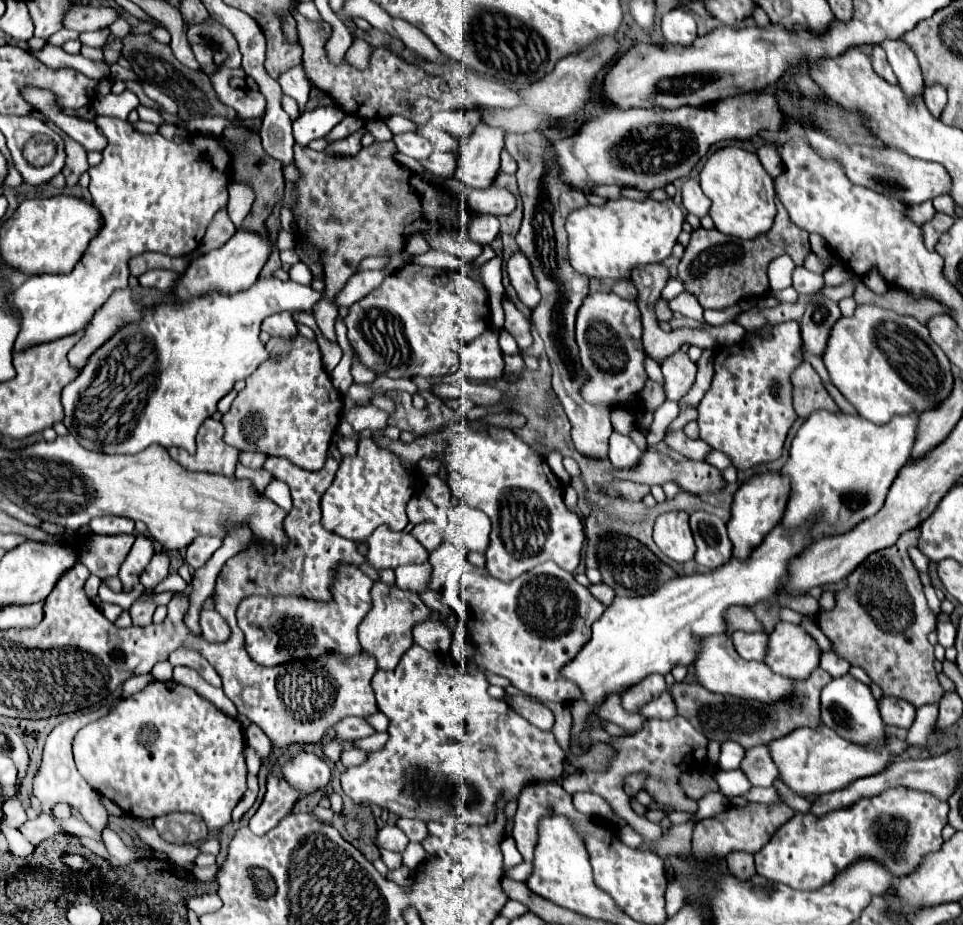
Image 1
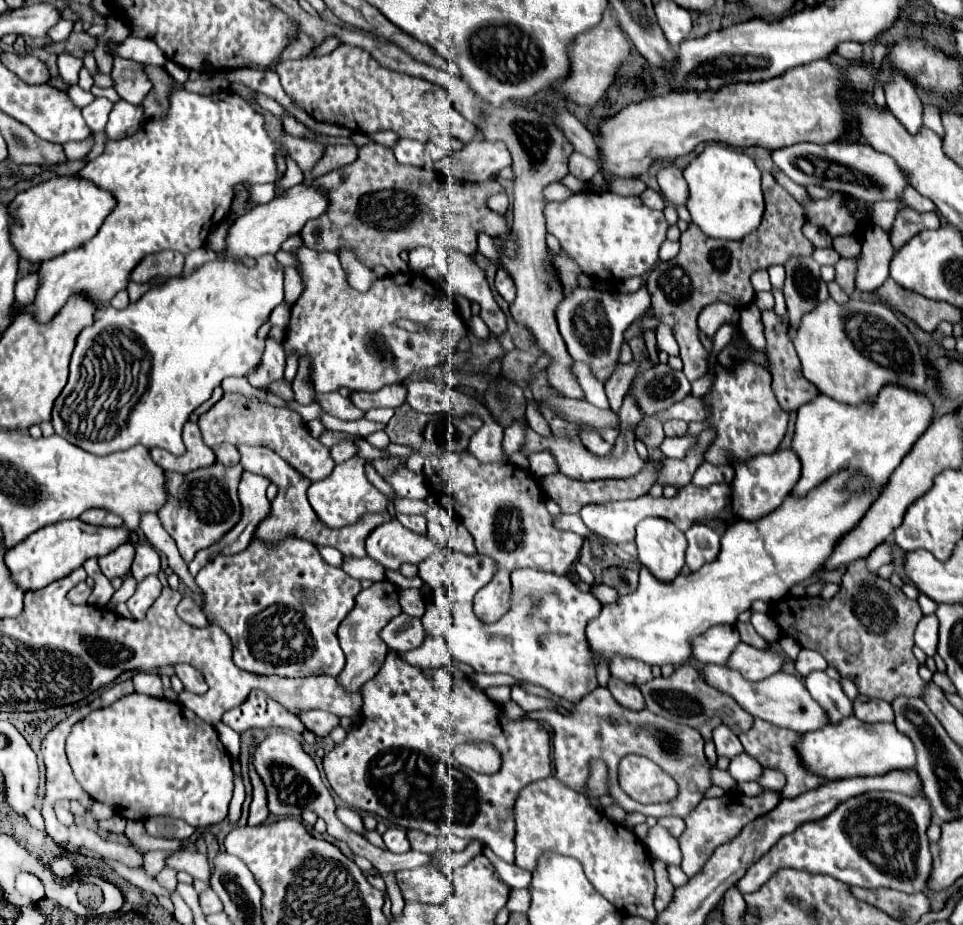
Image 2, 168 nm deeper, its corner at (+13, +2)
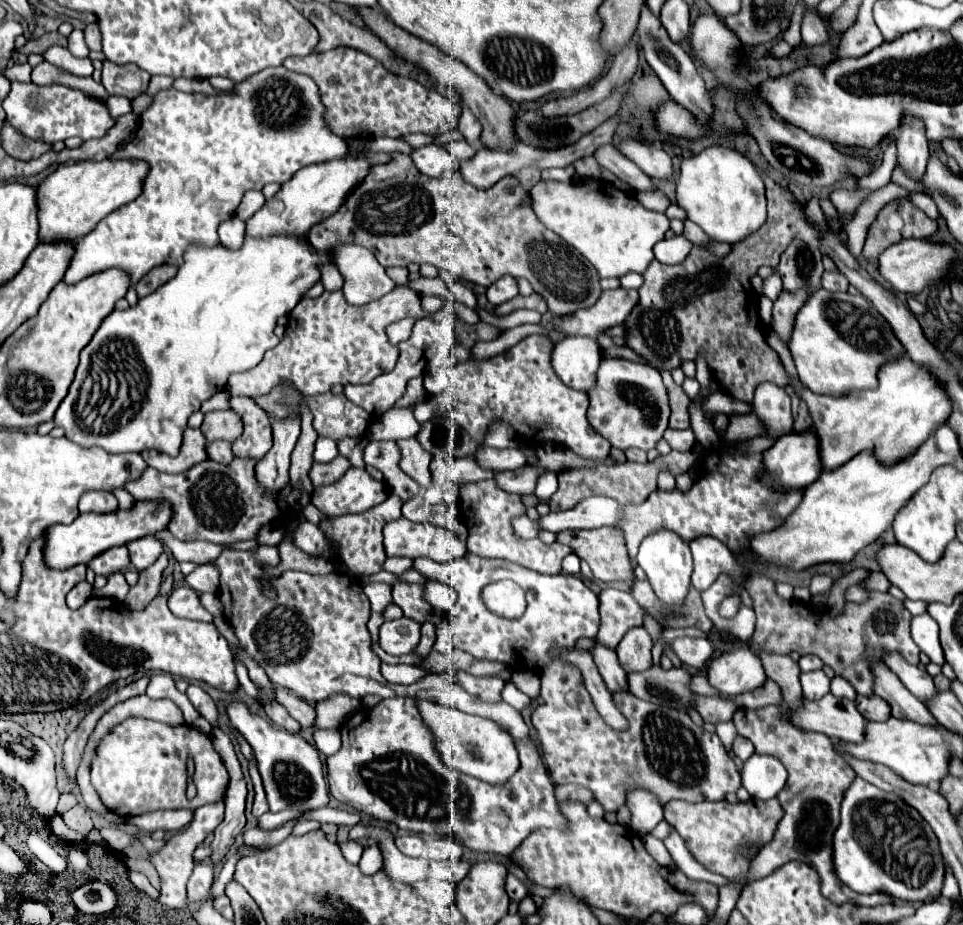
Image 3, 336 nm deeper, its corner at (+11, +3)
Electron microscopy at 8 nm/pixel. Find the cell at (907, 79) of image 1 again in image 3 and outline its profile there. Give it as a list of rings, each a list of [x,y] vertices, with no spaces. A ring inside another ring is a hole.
[[[906,116],[906,124],[902,124],[896,136],[896,150],[896,164],[906,172],[910,180],[920,182],[926,172],[930,150],[926,136],[922,136],[922,124],[918,124],[918,120],[910,120]]]

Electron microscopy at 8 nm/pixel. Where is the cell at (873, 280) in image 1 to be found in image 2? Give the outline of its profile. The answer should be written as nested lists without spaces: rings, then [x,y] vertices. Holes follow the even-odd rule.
[[[870,225],[862,235],[862,251],[856,267],[856,289],[874,291],[888,277],[888,265],[894,249],[888,241],[888,233],[878,225]]]

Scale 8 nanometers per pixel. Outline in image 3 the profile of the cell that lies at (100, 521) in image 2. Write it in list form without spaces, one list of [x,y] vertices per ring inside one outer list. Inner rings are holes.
[[[106,490],[84,492],[78,504],[80,512],[114,512],[118,508],[116,498]]]

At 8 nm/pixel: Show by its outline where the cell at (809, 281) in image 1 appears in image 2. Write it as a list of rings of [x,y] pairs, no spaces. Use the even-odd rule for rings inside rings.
[[[772,265],[772,267],[768,267],[768,273],[770,273],[772,287],[774,289],[782,289],[784,287],[784,277],[786,277],[784,265]]]

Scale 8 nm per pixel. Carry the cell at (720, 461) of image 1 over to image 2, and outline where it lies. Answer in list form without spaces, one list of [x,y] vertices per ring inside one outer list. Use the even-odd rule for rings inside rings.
[[[682,435],[682,437],[666,437],[664,443],[660,445],[662,453],[666,457],[676,457],[676,459],[682,459],[686,457],[688,449],[694,449],[698,443],[698,437],[696,435]]]

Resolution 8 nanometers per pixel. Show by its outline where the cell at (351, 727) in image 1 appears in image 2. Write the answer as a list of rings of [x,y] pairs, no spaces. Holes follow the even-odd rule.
[[[304,711],[304,713],[298,713],[298,717],[304,721],[306,729],[316,733],[318,737],[330,735],[330,731],[336,725],[340,725],[340,719],[328,711]]]

